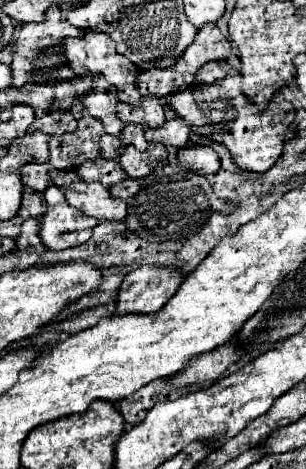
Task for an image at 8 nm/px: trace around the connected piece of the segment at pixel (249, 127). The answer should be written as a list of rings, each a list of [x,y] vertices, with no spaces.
[[[243,95],[231,99],[231,109],[235,113],[233,119],[225,119],[225,121],[219,121],[219,123],[197,125],[197,127],[193,127],[193,131],[199,133],[199,135],[207,135],[213,141],[223,143],[231,151],[233,161],[241,169],[249,169],[249,171],[257,171],[257,173],[267,171],[279,159],[279,155],[283,151],[285,129],[289,127],[289,121],[285,125],[285,121],[279,115],[271,115],[267,111],[257,109],[255,103],[247,101]]]

